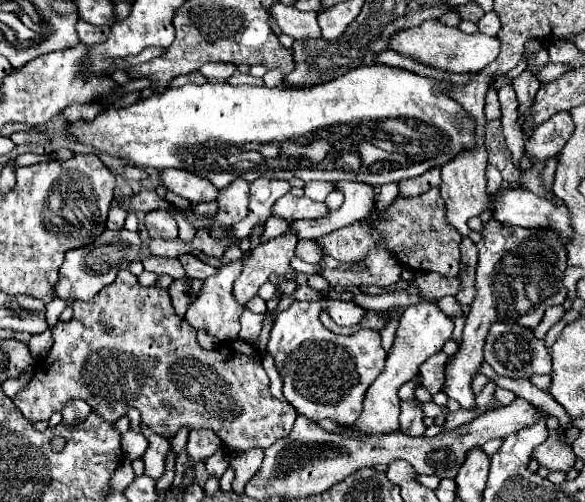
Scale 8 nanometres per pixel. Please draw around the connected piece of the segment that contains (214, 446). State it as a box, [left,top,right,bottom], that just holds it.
[187,430,219,462]

